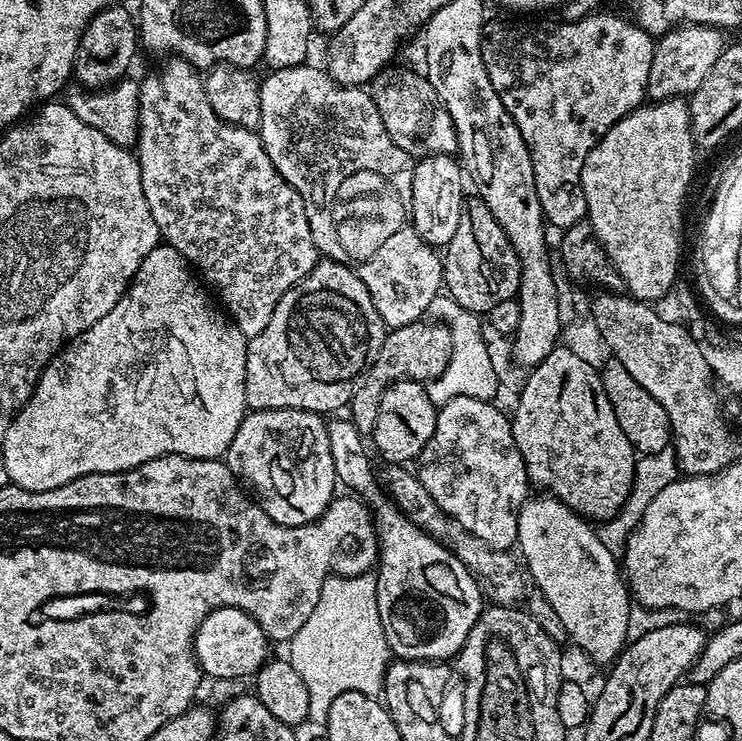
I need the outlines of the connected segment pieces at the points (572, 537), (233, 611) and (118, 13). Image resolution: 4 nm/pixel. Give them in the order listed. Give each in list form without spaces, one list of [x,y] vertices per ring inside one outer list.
[[[536,495],[525,500],[518,518],[516,535],[516,544],[524,555],[524,564],[536,583],[533,585],[543,594],[546,602],[554,606],[558,618],[562,618],[562,626],[566,626],[568,631],[567,639],[573,640],[590,659],[605,666],[611,665],[629,643],[628,623],[630,610],[634,607],[621,565],[614,553],[600,541],[599,531],[585,517],[573,508],[566,507],[555,496]]]
[[[219,608],[210,613],[196,632],[196,660],[203,675],[214,678],[252,678],[269,659],[268,635],[250,614],[240,608]]]
[[[120,2],[113,3],[111,8],[104,8],[88,23],[87,30],[80,39],[80,48],[76,51],[74,76],[81,80],[88,90],[111,88],[117,80],[129,75],[128,67],[136,56],[138,49],[138,24]]]

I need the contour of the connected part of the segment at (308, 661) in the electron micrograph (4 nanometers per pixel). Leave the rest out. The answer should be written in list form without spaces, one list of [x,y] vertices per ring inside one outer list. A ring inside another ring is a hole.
[[[330,574],[318,594],[318,603],[315,604],[310,618],[306,618],[302,630],[294,634],[287,648],[286,659],[294,666],[294,670],[298,670],[298,675],[306,685],[306,694],[310,694],[308,720],[311,723],[327,725],[330,706],[333,705],[334,698],[338,698],[338,694],[361,692],[367,696],[379,697],[384,687],[384,675],[390,663],[390,653],[386,634],[382,630],[382,618],[378,614],[375,575]]]

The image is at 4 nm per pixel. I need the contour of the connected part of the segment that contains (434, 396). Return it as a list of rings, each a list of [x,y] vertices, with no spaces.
[[[441,294],[430,302],[427,315],[431,319],[445,324],[450,330],[452,353],[446,370],[437,380],[427,381],[430,402],[437,406],[450,402],[450,398],[478,398],[479,400],[495,401],[496,397],[496,368],[492,365],[492,356],[488,353],[488,344],[484,341],[485,329],[479,315],[466,310],[454,297]]]

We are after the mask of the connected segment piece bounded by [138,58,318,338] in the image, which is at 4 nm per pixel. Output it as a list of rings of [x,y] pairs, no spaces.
[[[168,58],[160,68],[157,76],[148,76],[139,81],[140,85],[140,139],[138,141],[138,159],[140,161],[140,173],[142,174],[142,188],[146,194],[146,202],[150,202],[150,214],[154,214],[154,222],[158,226],[161,237],[174,250],[178,250],[188,261],[193,269],[202,271],[208,275],[207,283],[214,289],[219,303],[226,309],[230,319],[236,323],[238,330],[249,338],[262,334],[266,330],[266,322],[270,322],[270,314],[274,314],[274,306],[310,270],[318,259],[318,251],[314,238],[311,236],[310,223],[306,218],[304,201],[295,192],[293,186],[286,180],[284,174],[279,173],[270,162],[270,157],[263,148],[263,142],[259,135],[251,128],[243,128],[237,124],[231,124],[223,116],[216,113],[216,108],[210,102],[210,98],[204,89],[204,81],[201,73],[193,68],[192,63],[183,58]]]

